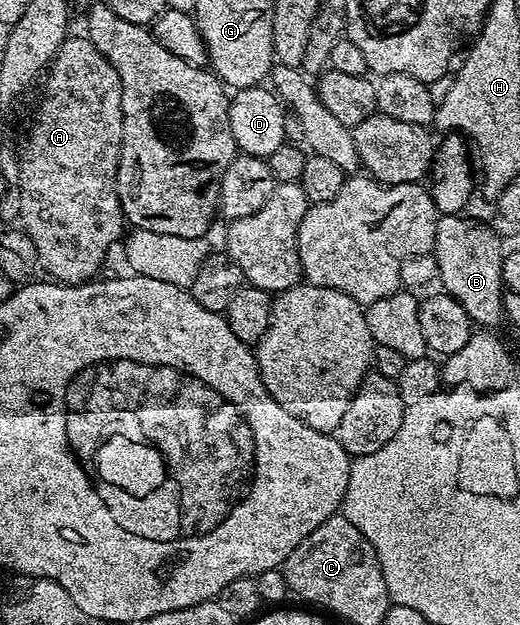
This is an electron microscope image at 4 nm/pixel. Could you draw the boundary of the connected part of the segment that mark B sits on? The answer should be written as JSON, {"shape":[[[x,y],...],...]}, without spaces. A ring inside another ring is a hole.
{"shape":[[[462,214],[439,215],[435,228],[435,246],[432,254],[443,291],[462,303],[475,325],[498,328],[503,324],[504,287],[501,262],[504,257],[499,236],[488,226]]]}

